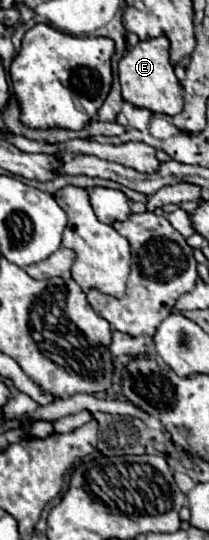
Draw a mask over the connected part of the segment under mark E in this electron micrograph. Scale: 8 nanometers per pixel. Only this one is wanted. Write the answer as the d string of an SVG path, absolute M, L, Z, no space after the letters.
M152 38L138 42L134 48L130 48L124 58L118 64L120 74L120 86L122 86L122 98L130 102L132 106L146 108L150 112L160 112L174 116L182 112L182 86L174 76L174 68L168 60L168 38Z

